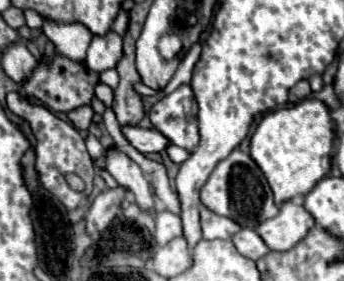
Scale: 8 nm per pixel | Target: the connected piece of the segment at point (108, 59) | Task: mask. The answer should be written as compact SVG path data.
M109 31L107 35L95 35L93 37L85 63L89 69L101 73L105 69L113 69L121 57L123 57L121 35L117 35L115 31Z

